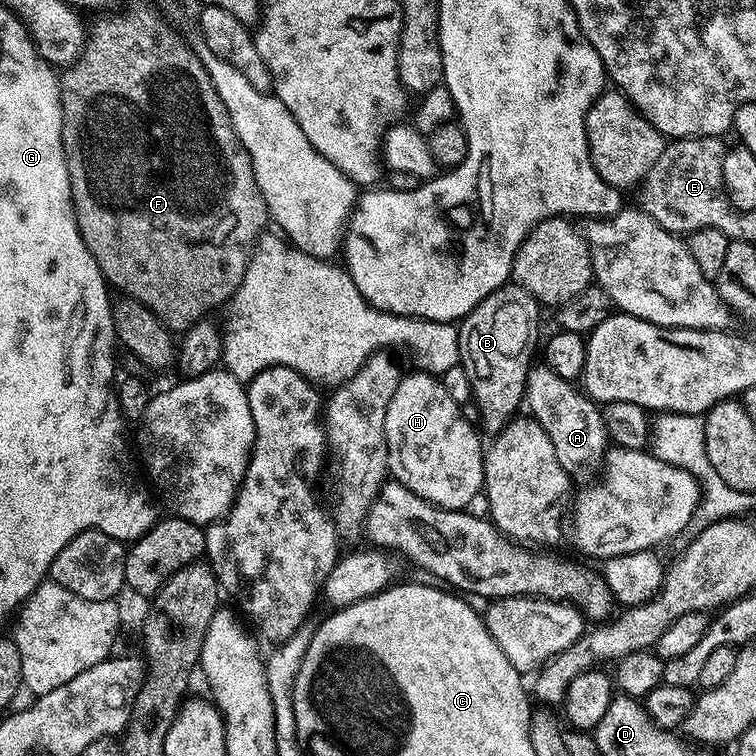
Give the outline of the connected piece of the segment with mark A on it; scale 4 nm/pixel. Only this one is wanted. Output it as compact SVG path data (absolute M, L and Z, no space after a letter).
M537 363L528 370L524 399L526 408L532 411L529 412L531 419L538 421L550 442L554 442L554 454L558 454L558 462L562 462L569 476L588 476L599 464L601 467L605 463L610 451L610 437L604 424L604 413L595 400L578 391L573 381L558 378L547 364Z

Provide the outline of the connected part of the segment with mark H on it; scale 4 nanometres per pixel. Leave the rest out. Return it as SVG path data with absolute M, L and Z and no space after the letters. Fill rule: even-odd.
M419 370L413 373L401 379L390 406L386 406L384 429L391 479L440 508L467 509L484 487L486 448L480 445L481 433L464 417L461 405L446 394L435 375Z

